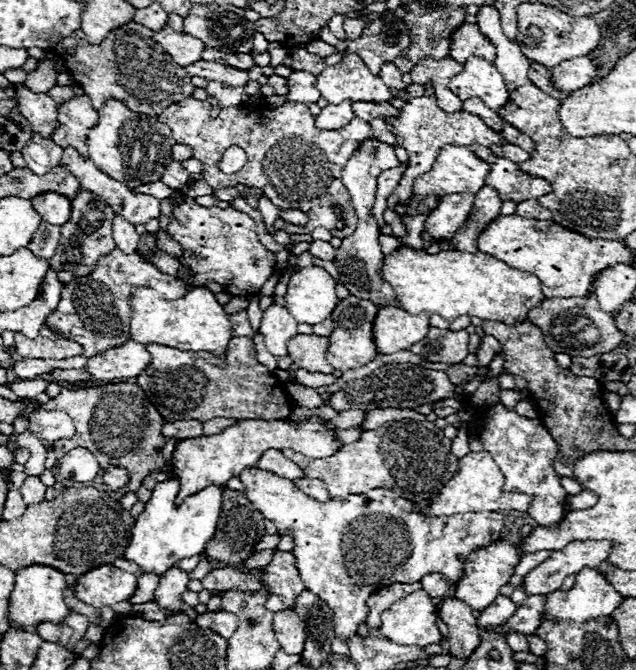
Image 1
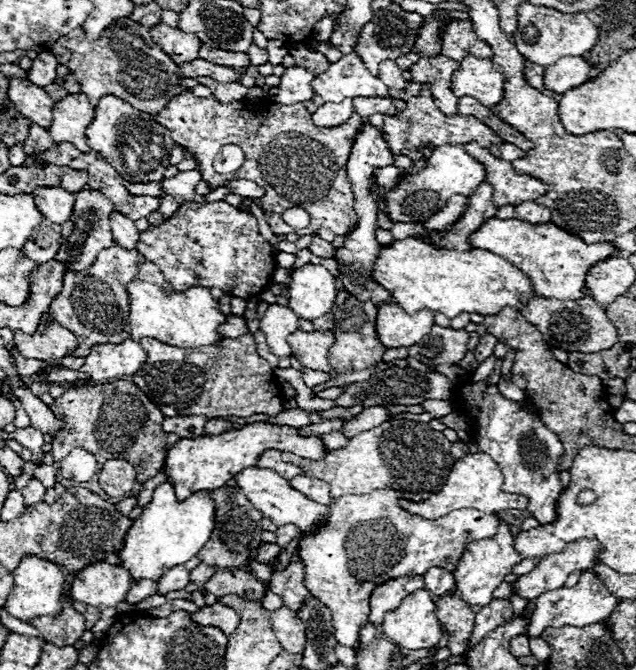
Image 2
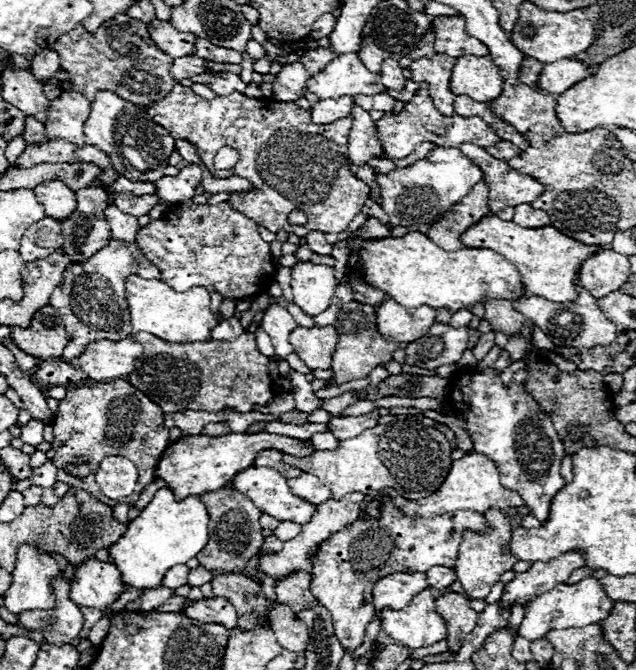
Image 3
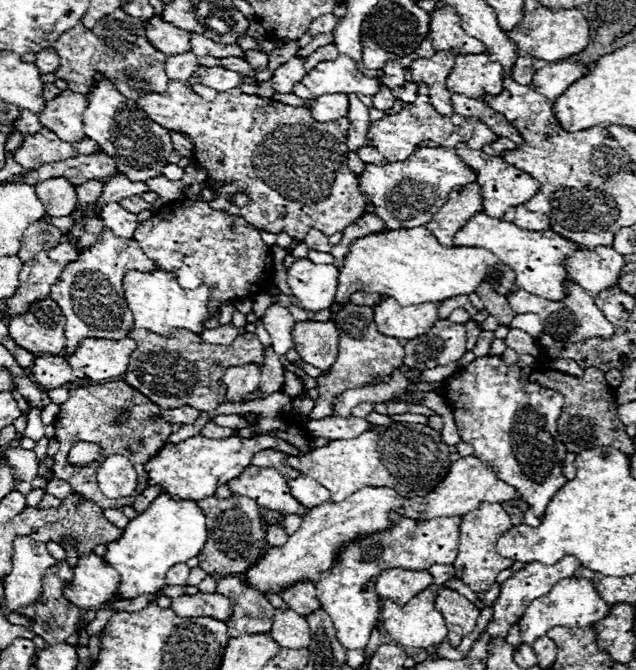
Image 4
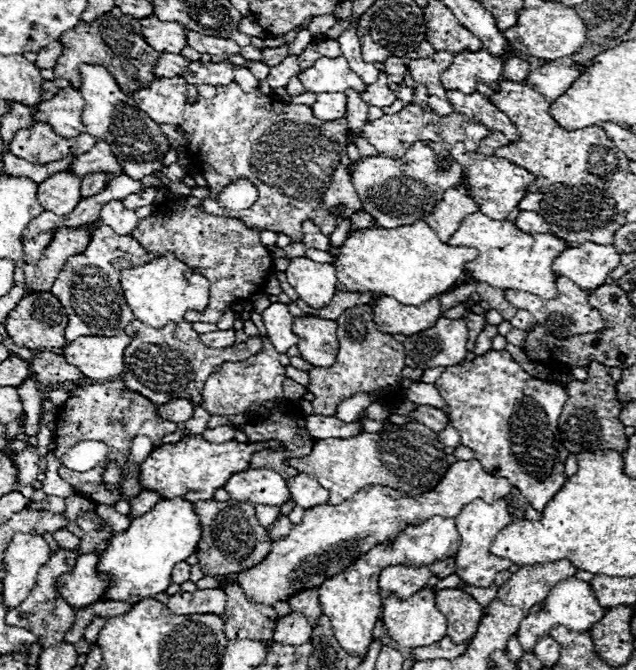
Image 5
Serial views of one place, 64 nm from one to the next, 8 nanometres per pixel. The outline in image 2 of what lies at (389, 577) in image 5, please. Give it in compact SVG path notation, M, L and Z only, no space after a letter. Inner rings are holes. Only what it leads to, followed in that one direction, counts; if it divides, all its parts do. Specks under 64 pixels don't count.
M414 576L414 580L410 578L398 578L392 580L390 584L380 584L372 596L370 596L370 624L382 624L382 616L388 610L394 610L402 598L406 598L408 594L412 594L414 590L424 588L424 578L422 576Z

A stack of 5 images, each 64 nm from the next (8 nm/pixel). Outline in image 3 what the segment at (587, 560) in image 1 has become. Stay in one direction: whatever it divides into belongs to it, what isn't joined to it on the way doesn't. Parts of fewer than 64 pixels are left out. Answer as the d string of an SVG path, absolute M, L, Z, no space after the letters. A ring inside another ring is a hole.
M564 552L558 558L552 558L548 562L534 562L528 572L516 574L514 580L504 584L504 594L502 594L502 606L512 608L516 602L528 604L536 596L550 592L558 584L566 582L568 576L586 564L586 558L582 552Z

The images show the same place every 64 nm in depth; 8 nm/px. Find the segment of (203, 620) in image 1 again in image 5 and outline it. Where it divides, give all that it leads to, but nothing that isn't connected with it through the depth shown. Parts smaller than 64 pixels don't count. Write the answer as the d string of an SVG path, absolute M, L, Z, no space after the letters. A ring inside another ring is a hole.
M220 588L180 592L180 594L170 596L168 608L178 616L180 614L218 614L222 616L226 610L226 594Z

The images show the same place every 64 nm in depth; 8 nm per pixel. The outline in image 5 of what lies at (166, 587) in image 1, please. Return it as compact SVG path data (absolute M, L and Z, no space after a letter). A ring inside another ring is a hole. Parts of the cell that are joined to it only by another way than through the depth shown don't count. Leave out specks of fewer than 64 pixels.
M186 562L176 564L176 566L174 566L174 570L172 570L170 580L172 580L174 584L182 584L182 582L186 582L188 578L190 578L190 566L188 566Z

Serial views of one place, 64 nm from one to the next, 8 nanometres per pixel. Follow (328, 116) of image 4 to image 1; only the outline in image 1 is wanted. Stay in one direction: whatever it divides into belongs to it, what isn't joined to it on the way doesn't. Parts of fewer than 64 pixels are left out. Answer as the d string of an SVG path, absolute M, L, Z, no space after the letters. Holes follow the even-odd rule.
M346 100L342 104L328 104L326 108L322 108L322 112L316 116L316 126L320 130L338 130L344 128L352 118L352 104L350 100Z

